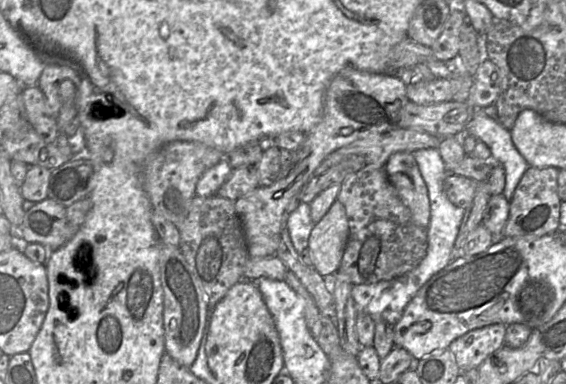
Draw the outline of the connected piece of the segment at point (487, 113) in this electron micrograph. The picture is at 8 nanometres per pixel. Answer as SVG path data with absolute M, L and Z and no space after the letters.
M495 104L485 108L475 107L465 134L472 134L483 141L490 148L495 164L504 168L506 184L503 195L510 201L529 164L515 147L510 130L497 120Z

